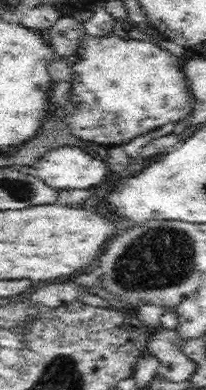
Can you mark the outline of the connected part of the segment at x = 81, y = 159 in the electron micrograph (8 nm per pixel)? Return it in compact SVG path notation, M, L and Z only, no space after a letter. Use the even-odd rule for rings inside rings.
M69 145L43 153L32 164L37 169L37 177L56 189L87 188L99 182L107 172L99 159L83 152L81 147Z

